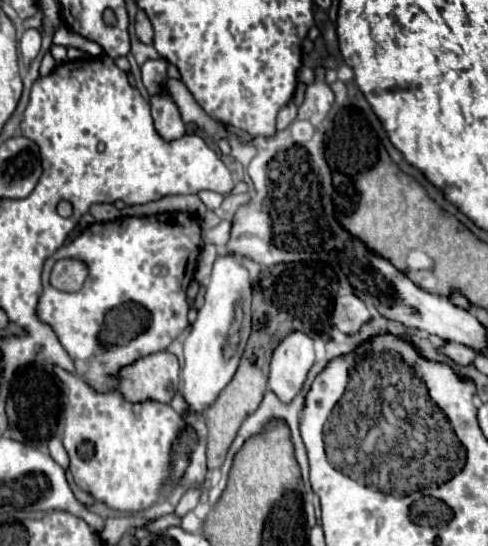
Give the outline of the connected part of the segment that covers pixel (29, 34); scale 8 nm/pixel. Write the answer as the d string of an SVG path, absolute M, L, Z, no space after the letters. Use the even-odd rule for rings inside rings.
M27 29L23 33L23 37L21 37L21 59L23 59L25 69L29 69L29 65L31 65L31 63L25 63L25 55L33 57L33 55L39 53L39 49L41 49L41 35L39 35L39 31Z

